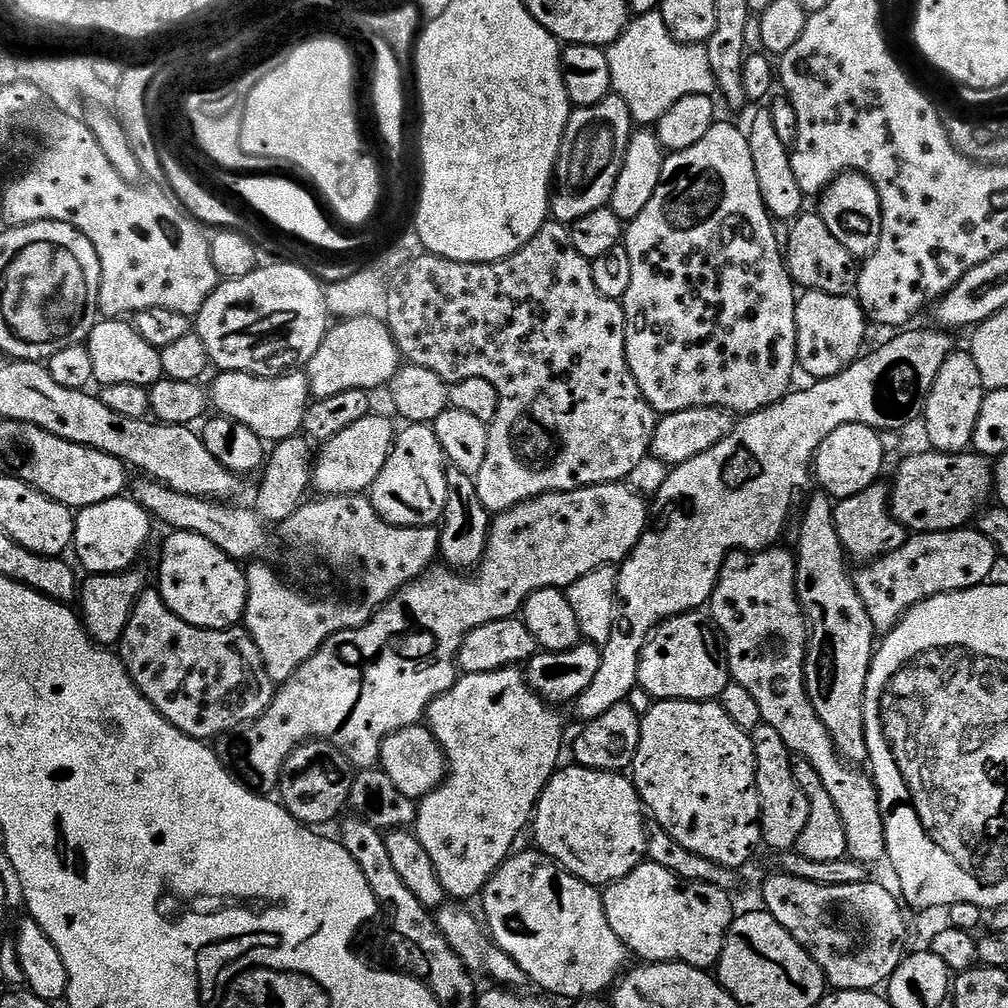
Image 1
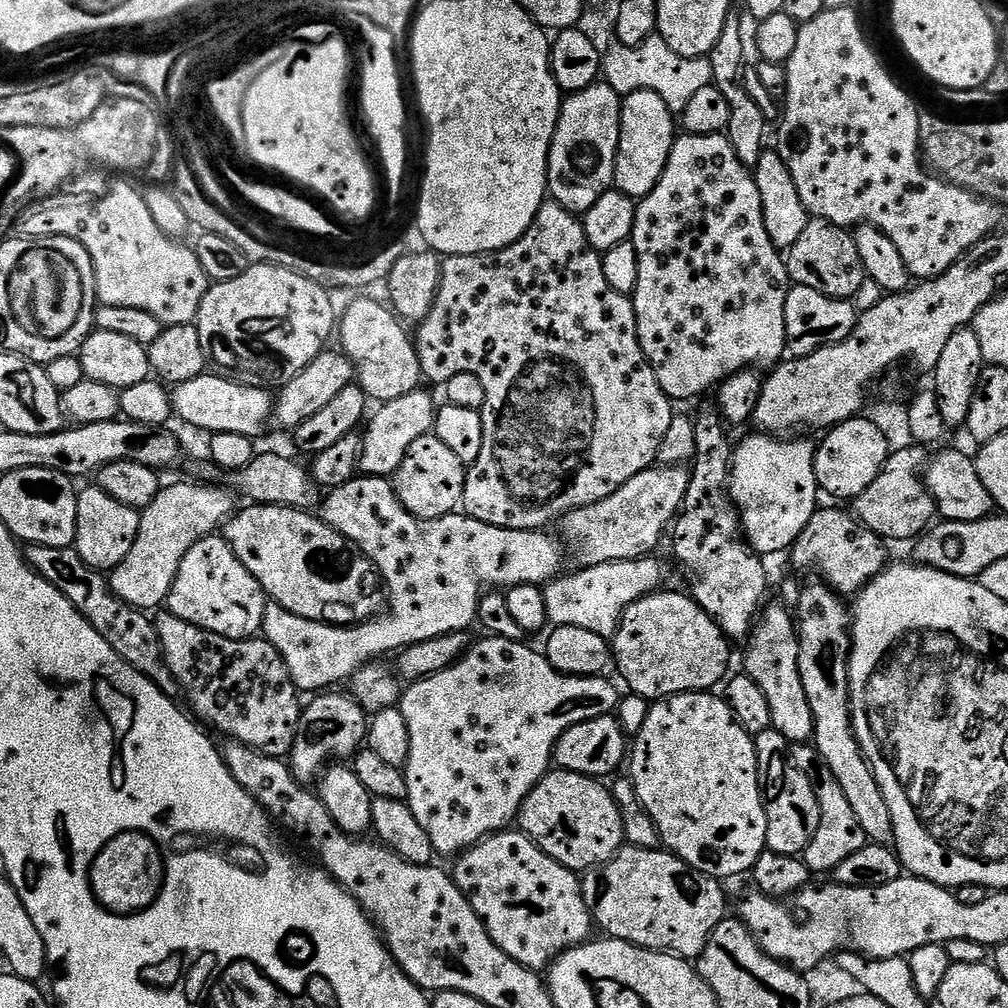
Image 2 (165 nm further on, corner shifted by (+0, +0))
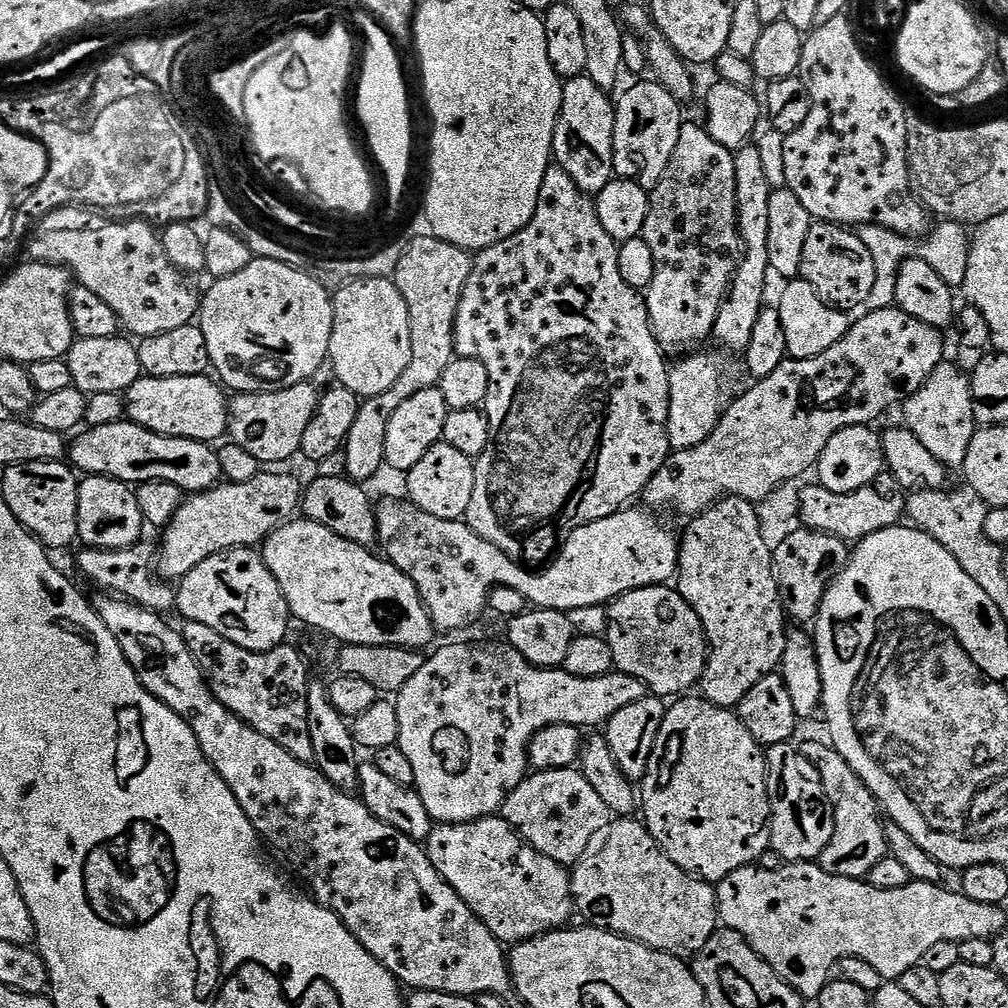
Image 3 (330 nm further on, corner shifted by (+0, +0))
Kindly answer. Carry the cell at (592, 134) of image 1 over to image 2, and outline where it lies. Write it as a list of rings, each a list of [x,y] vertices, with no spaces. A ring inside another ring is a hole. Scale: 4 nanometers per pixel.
[[[605,82],[563,97],[548,155],[548,191],[566,210],[583,214],[614,184],[622,96]]]

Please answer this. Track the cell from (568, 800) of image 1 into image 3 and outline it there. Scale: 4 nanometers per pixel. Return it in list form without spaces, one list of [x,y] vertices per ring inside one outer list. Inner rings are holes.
[[[575,767],[550,768],[547,772],[533,771],[525,776],[504,800],[502,818],[531,847],[546,858],[565,866],[575,865],[593,847],[592,839],[599,837],[610,823],[606,802],[598,798]]]

